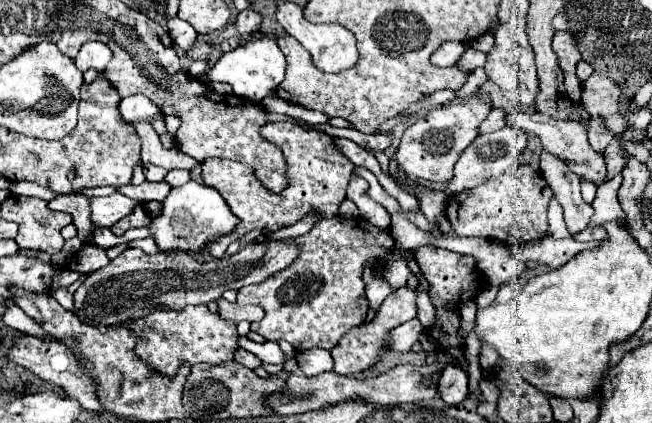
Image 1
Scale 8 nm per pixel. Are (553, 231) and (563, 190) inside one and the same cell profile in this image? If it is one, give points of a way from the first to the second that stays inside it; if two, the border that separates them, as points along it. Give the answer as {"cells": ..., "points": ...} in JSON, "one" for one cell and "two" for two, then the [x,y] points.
{"cells":"two","points":[[554,198],[557,198],[557,201],[559,201],[561,207],[563,207],[565,223],[567,224],[567,229],[571,232],[572,236]]}

